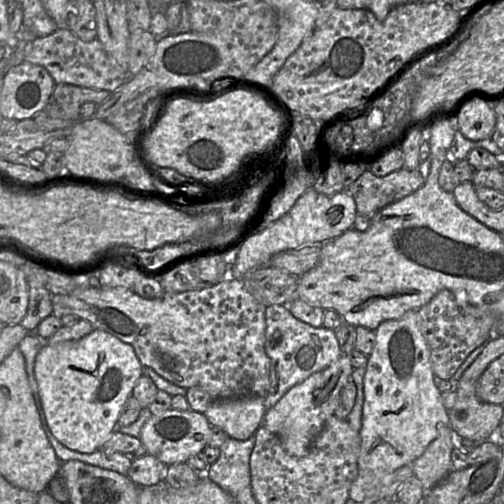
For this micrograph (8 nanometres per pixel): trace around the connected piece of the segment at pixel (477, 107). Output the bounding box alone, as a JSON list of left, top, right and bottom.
[456,99,496,140]

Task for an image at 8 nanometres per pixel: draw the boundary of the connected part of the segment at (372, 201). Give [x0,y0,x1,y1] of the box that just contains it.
[345,168,425,219]

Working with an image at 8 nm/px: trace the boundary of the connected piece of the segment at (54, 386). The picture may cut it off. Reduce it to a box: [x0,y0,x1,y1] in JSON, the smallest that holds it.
[34,329,143,453]

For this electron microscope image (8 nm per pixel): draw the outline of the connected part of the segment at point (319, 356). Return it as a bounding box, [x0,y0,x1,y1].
[264,304,342,410]

